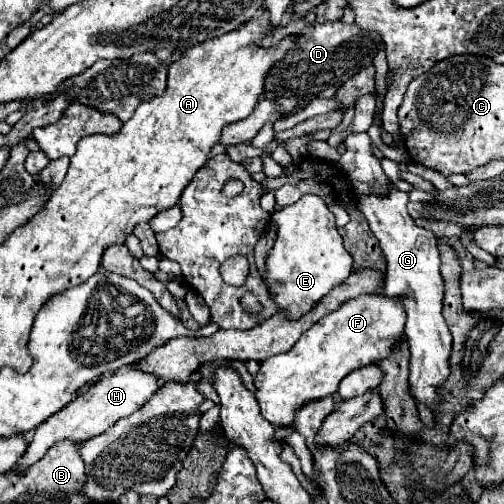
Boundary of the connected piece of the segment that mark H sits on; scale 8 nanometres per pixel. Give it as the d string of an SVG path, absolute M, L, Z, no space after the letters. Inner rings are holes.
M131 365L117 369L115 373L103 375L97 383L93 383L89 387L89 391L85 395L75 397L75 401L65 405L61 411L57 411L53 417L49 417L35 429L35 433L29 437L29 447L27 447L27 453L23 455L23 463L19 465L19 469L27 469L35 461L39 461L47 453L47 449L61 439L87 441L95 435L105 433L105 429L109 429L115 421L129 417L143 403L147 403L153 397L153 393L157 393L157 389L159 389L157 375L145 373Z

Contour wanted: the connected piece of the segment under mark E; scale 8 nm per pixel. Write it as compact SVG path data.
M311 193L303 195L297 203L281 207L279 211L275 211L271 215L271 219L277 227L277 241L267 255L267 273L265 273L267 287L269 287L269 293L275 295L273 299L279 305L279 309L287 311L289 317L301 317L321 297L325 297L333 287L337 287L339 283L343 283L351 275L353 259L343 247L343 239L341 239L339 229L335 225L335 215L329 211L327 203L317 195L311 195Z

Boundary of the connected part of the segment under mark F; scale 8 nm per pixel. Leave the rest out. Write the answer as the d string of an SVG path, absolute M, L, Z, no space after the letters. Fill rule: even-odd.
M367 293L353 301L345 301L339 309L331 311L305 331L289 353L275 355L261 363L253 383L257 387L255 397L261 405L263 417L275 427L291 425L295 419L293 413L299 405L333 395L345 375L387 359L405 339L405 317L403 297Z

